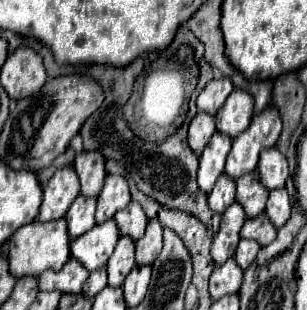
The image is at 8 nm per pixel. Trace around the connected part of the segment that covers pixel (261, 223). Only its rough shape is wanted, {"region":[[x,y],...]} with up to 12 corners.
{"region":[[265,214],[245,220],[241,238],[271,244],[277,228]]}

